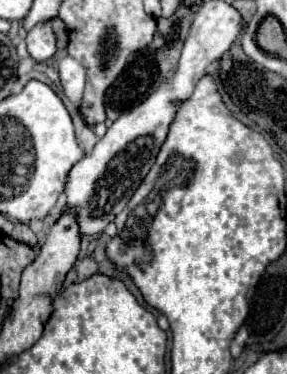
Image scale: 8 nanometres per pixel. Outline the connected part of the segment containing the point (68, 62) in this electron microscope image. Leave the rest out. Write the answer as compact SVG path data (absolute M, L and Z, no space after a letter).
M63 57L59 61L59 77L61 77L61 87L67 99L73 103L73 107L81 109L81 97L83 97L83 87L85 87L85 71L83 65L73 59L73 57Z

